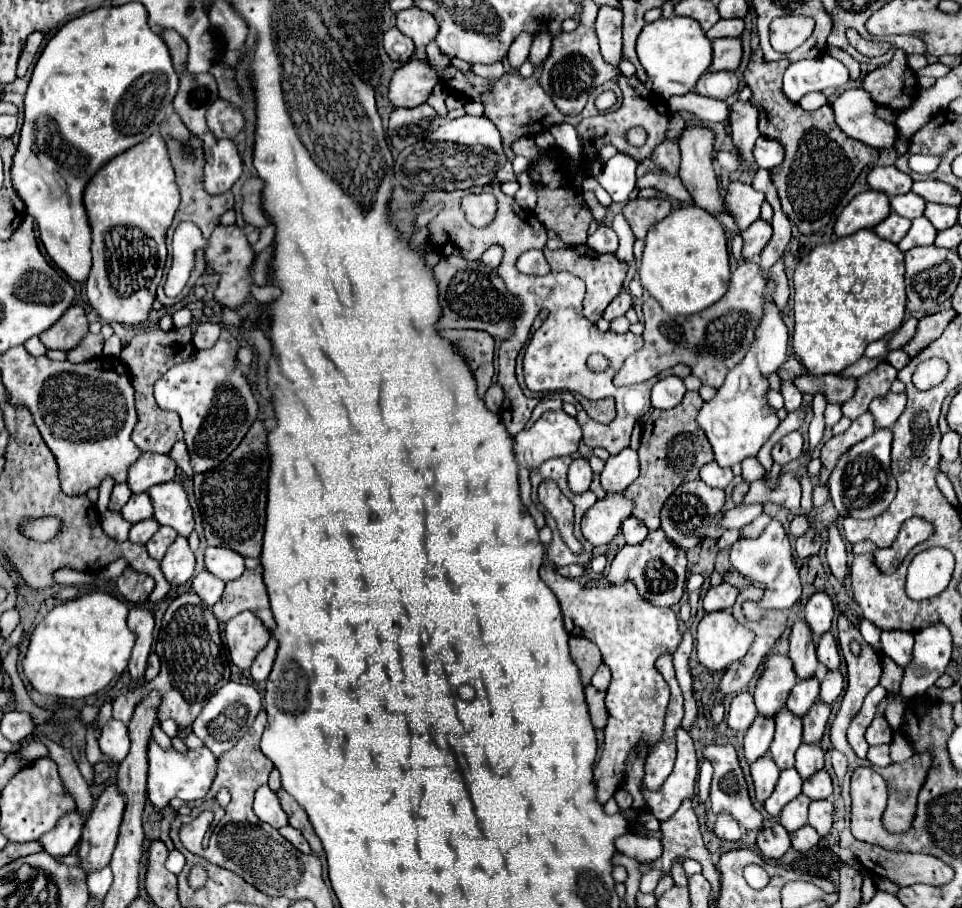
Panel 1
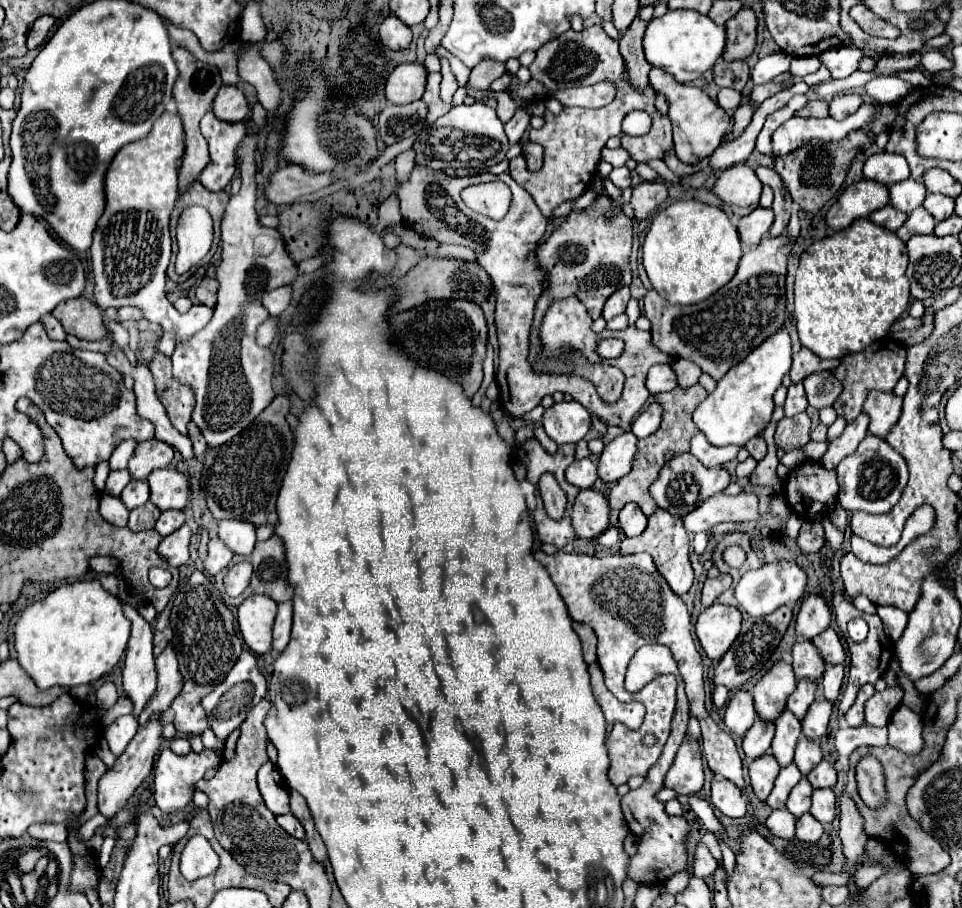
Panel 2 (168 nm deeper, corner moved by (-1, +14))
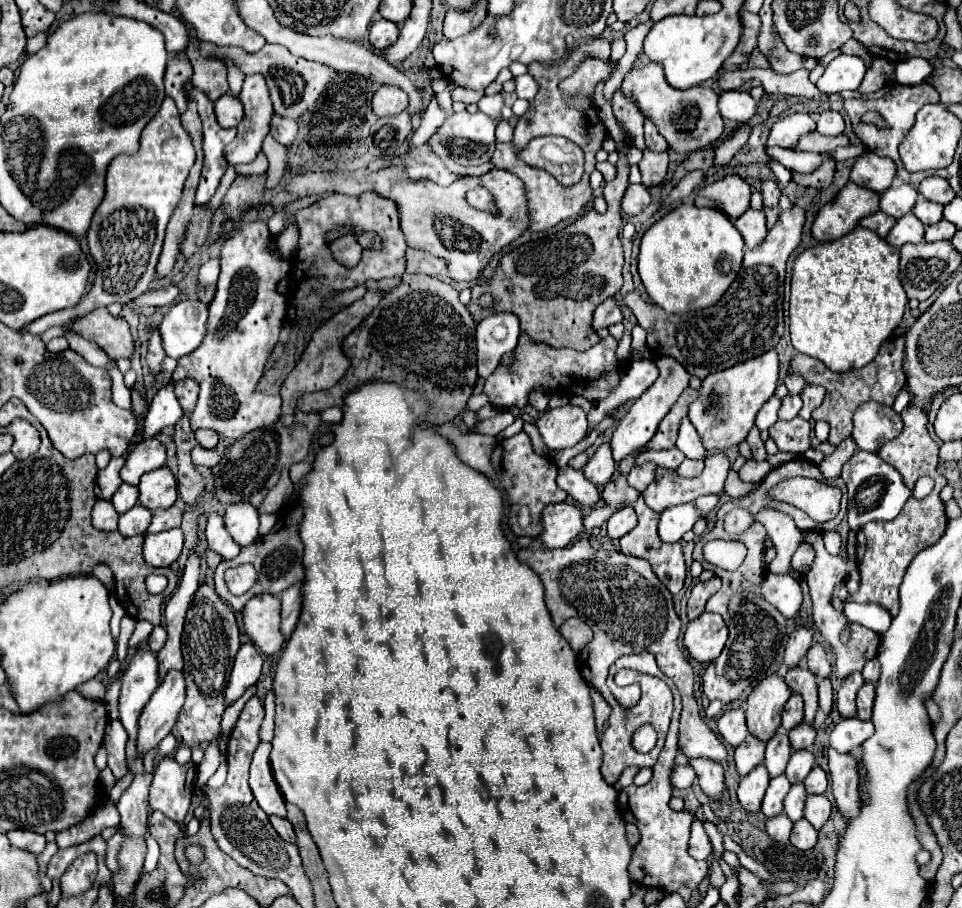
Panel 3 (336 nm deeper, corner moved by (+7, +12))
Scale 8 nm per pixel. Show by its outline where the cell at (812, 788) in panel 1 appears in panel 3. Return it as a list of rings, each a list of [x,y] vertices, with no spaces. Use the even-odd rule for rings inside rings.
[[[814,766],[808,778],[804,780],[808,794],[824,794],[826,792],[826,772],[820,766]]]

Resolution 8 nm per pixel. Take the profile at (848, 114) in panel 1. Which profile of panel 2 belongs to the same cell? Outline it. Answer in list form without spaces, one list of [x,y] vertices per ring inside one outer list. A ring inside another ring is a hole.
[[[838,94],[830,102],[830,116],[836,120],[844,120],[850,114],[854,114],[862,104],[860,94]]]

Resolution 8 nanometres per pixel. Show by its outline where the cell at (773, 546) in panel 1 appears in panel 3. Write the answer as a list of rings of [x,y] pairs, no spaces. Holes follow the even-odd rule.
[[[766,572],[766,578],[760,586],[752,586],[748,582],[742,584],[746,594],[760,594],[764,596],[772,606],[776,606],[784,618],[794,618],[802,606],[802,590],[800,584],[790,576],[776,576],[772,572]]]

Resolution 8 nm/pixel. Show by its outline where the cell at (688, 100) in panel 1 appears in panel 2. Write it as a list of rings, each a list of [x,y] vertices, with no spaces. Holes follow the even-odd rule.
[[[720,88],[720,90],[718,90],[716,102],[718,102],[718,106],[722,106],[726,112],[734,110],[734,108],[740,104],[740,100],[742,100],[742,96],[740,96],[740,92],[734,90],[734,88]]]

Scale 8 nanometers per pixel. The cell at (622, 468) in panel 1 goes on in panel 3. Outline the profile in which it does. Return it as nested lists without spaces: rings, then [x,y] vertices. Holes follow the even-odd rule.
[[[602,444],[598,446],[598,450],[594,452],[594,456],[588,460],[588,464],[582,468],[584,476],[596,484],[596,486],[604,486],[612,480],[614,472],[616,472],[616,462],[612,460],[612,450],[610,444]]]

